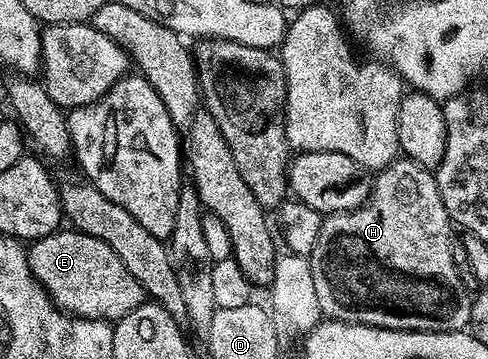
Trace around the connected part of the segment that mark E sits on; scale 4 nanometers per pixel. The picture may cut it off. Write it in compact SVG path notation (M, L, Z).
M60 229L34 240L27 247L27 260L33 277L46 289L47 298L76 319L117 321L145 302L143 286L125 269L125 261L105 241L84 231Z

